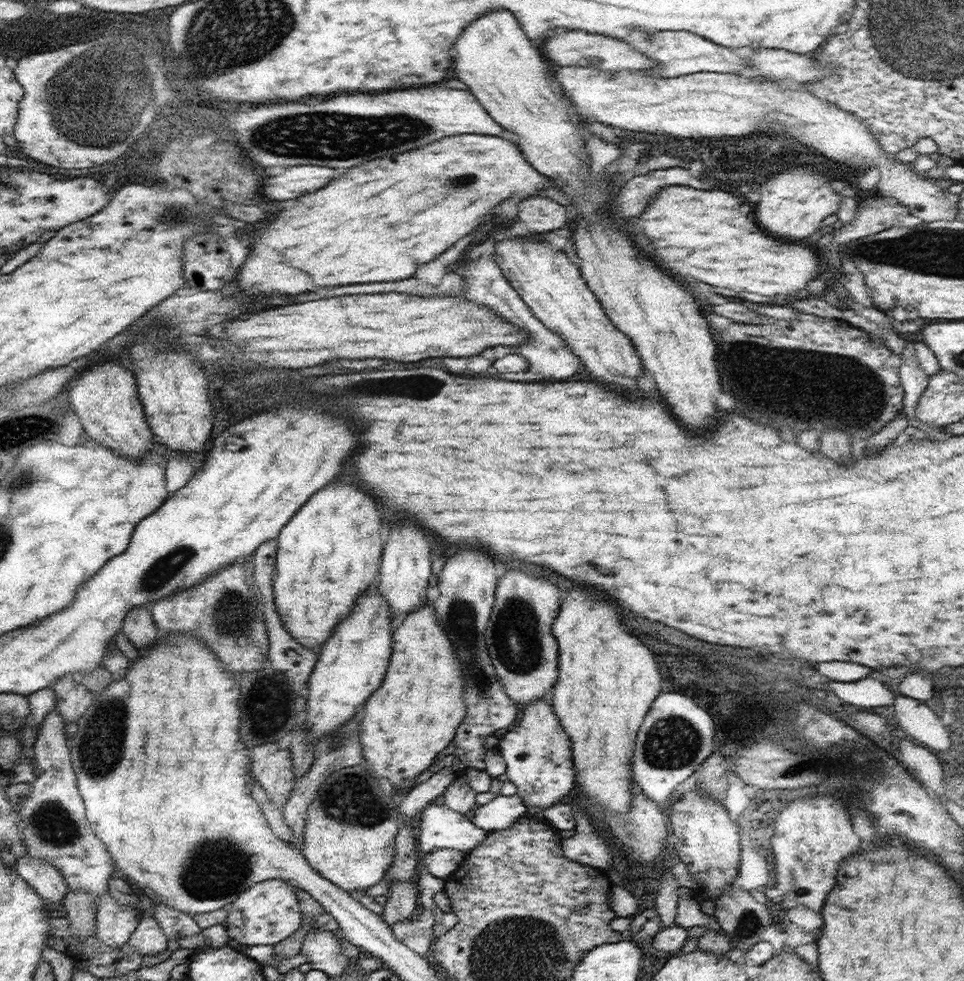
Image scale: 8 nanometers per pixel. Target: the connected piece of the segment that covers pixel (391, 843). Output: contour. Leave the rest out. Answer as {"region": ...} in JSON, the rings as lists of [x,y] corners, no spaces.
{"region":[[[358,765],[335,770],[326,777],[315,799],[307,808],[305,844],[302,853],[318,874],[336,886],[349,892],[350,890],[367,890],[382,880],[386,870],[391,868],[394,862],[396,836],[399,827],[403,824],[397,808],[398,804],[384,794],[378,780],[368,770]]]}

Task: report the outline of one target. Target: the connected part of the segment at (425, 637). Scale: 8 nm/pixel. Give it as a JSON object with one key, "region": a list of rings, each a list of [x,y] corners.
{"region":[[[427,601],[406,616],[404,623],[392,635],[392,652],[388,672],[382,686],[368,698],[360,724],[360,744],[366,762],[376,778],[388,778],[394,788],[409,790],[418,774],[430,768],[436,755],[453,742],[459,724],[466,716],[464,681],[461,664],[448,636],[436,617],[433,602]]]}

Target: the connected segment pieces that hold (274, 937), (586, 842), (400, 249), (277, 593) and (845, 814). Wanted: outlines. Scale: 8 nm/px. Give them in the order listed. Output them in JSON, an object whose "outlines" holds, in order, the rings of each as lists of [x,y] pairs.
{"outlines":[[[[284,879],[263,880],[240,893],[232,903],[224,922],[229,938],[236,944],[259,946],[276,945],[301,928],[301,908],[298,887]]],[[[574,807],[573,815],[576,834],[571,838],[562,839],[563,855],[586,866],[608,868],[612,855],[608,846],[602,842],[602,838],[594,832],[593,818],[578,807]]],[[[484,134],[442,138],[432,146],[356,166],[322,190],[300,196],[292,210],[282,210],[274,222],[271,217],[266,232],[259,237],[258,244],[252,246],[246,266],[240,266],[240,274],[234,277],[246,288],[248,296],[256,298],[270,294],[302,294],[302,290],[314,290],[314,286],[406,280],[416,274],[418,264],[434,260],[470,234],[500,202],[512,196],[528,198],[548,184],[552,184],[550,178],[538,174],[524,160],[520,148],[504,138],[486,138]]],[[[338,480],[332,488],[328,486],[318,490],[280,531],[276,540],[278,552],[275,561],[278,578],[273,582],[275,607],[283,626],[304,648],[319,654],[323,644],[333,635],[336,625],[352,614],[359,596],[378,586],[383,550],[380,524],[382,520],[374,498],[354,482]]],[[[810,796],[794,800],[776,818],[776,832],[772,836],[775,854],[775,887],[784,897],[780,903],[785,910],[803,904],[814,912],[821,912],[828,892],[836,886],[836,872],[844,858],[860,850],[860,838],[853,829],[853,811],[846,808],[844,798]]]]}

